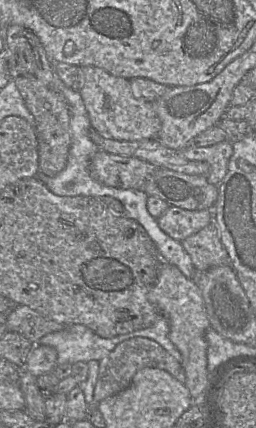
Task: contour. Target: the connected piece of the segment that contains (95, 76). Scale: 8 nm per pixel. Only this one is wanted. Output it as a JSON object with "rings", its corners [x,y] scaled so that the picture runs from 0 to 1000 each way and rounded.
{"rings":[[[324,154],[328,194],[309,210],[344,262],[355,297],[410,322],[461,329],[523,329],[609,322],[625,304],[625,280],[598,236],[523,222],[508,185],[430,173],[371,154]]]}

